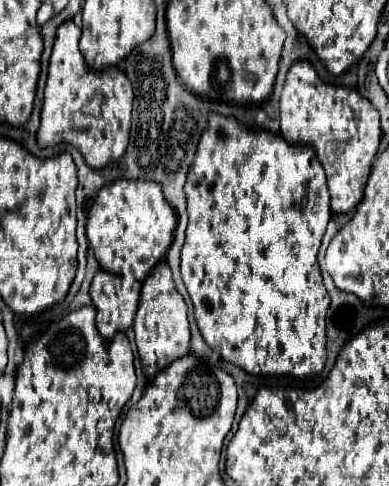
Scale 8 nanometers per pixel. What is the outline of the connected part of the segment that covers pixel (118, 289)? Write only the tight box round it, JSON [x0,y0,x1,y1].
[90,269,140,339]

